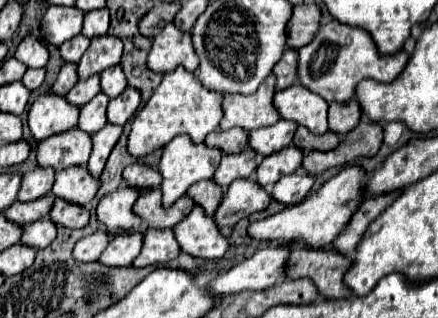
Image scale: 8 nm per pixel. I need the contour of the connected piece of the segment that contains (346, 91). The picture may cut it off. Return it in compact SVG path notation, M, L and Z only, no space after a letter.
M337 21L327 23L317 31L313 41L299 49L299 63L297 63L297 79L299 85L305 89L321 95L327 103L347 103L353 99L353 89L363 79L373 79L379 83L389 83L397 79L409 55L399 51L389 57L381 57L377 49L373 49L373 41L369 41L367 33L361 29L349 29L345 25L337 25Z

